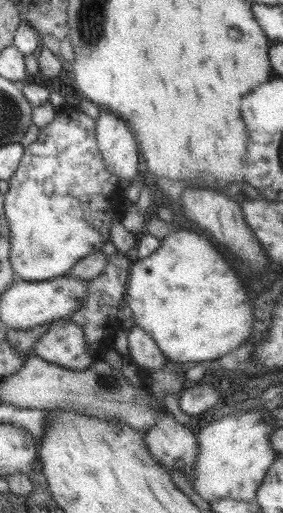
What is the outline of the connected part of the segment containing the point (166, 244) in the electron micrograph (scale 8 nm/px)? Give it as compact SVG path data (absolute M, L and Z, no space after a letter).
M176 230L174 233L167 235L162 239L162 244L158 250L155 250L152 255L142 260L135 260L131 264L131 274L127 283L127 293L124 302L132 309L131 323L140 326L150 337L158 344L162 353L174 363L186 363L186 361L206 361L212 359L220 359L223 355L230 353L233 349L243 345L251 336L254 327L254 308L255 303L252 303L248 289L244 287L240 275L236 271L232 271L234 265L232 261L206 237L200 233L194 233L194 230Z

